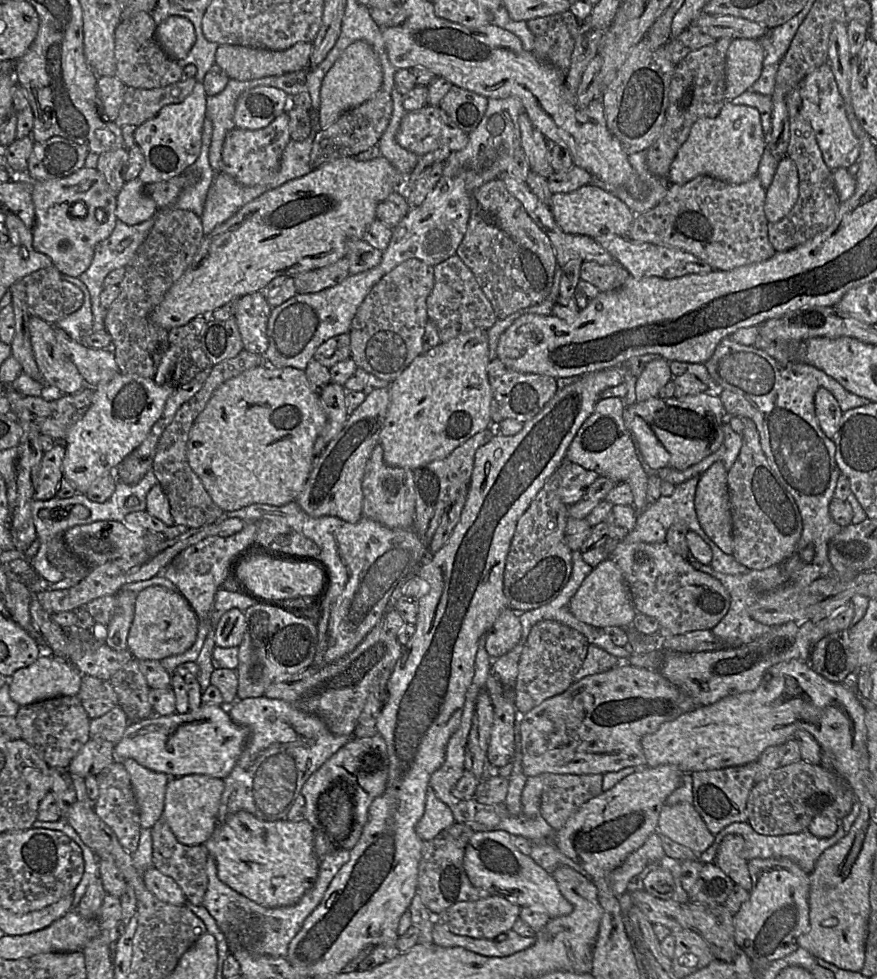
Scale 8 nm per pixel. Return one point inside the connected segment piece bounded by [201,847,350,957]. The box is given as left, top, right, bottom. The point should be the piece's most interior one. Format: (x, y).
(245, 924)

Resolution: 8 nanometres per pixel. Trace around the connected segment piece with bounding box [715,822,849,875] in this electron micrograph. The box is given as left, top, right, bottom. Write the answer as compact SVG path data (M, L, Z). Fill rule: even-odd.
M736 822L728 825L719 834L715 835L715 843L720 843L720 841L729 834L739 835L745 842L745 846L739 853L739 856L747 862L755 858L788 858L810 875L814 871L820 855L827 848L841 840L848 831L849 830L838 828L835 834L830 838L817 838L808 831L781 836L766 836L757 833L747 822Z

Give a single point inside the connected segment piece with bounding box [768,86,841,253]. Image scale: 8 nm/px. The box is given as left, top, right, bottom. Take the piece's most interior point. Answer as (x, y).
(817, 205)

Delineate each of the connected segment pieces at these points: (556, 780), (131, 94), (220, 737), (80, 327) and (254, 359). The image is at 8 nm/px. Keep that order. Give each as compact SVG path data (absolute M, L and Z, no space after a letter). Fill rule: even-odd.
M541 774L540 817L555 831L585 803L603 793L603 775Z
M187 78L162 88L126 87L114 123L119 127L139 126L154 118L164 106L183 102L192 93L196 83L195 78Z
M202 705L197 710L190 710L183 714L152 715L145 719L131 721L121 740L115 744L113 762L131 758L145 768L173 777L202 774L224 779L236 764L248 738L248 730L235 723L224 706Z
M62 274L61 278L80 288L84 293L84 301L77 311L60 319L55 325L73 340L82 342L83 337L92 333L93 314L90 293L87 286L78 277Z
M243 350L236 357L213 365L203 387L192 398L181 405L172 421L161 433L156 446L151 471L168 498L171 515L177 525L183 525L187 529L200 528L214 524L218 517L224 513L207 493L200 478L191 469L187 461L189 432L216 388L242 372L263 364L266 364L266 362L262 355Z

